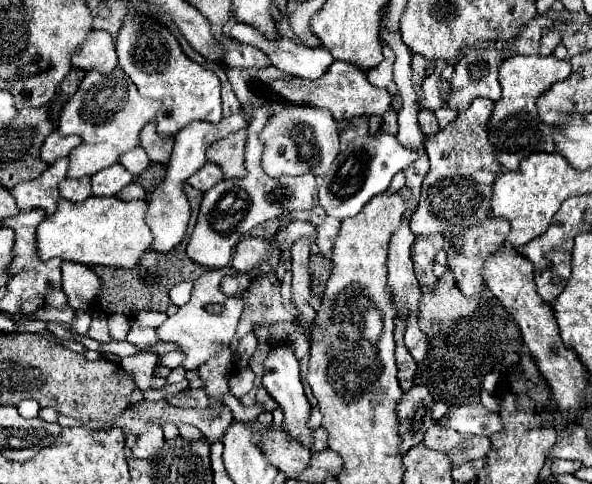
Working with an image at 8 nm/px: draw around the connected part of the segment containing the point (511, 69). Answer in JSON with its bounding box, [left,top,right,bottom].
[488,55,572,171]

